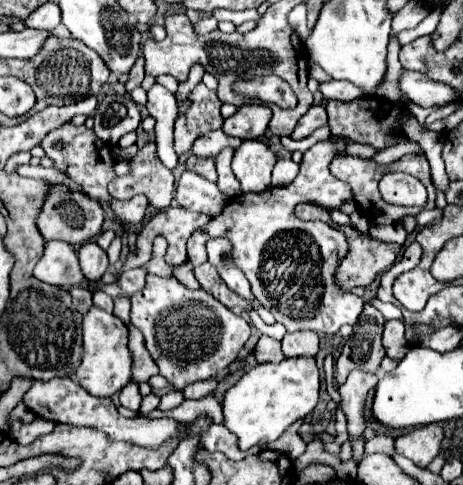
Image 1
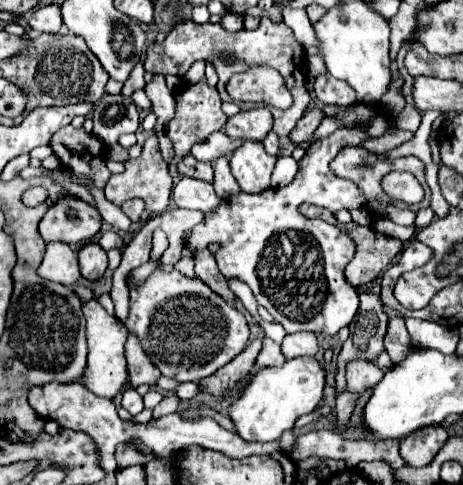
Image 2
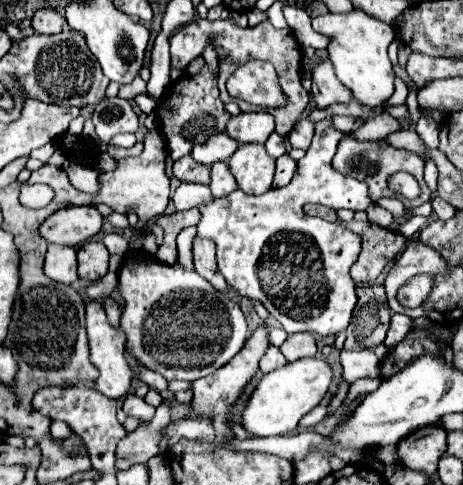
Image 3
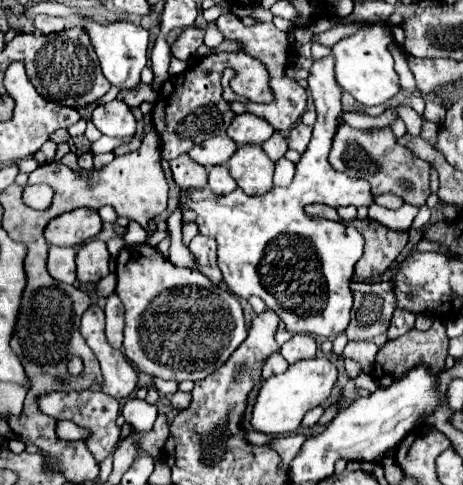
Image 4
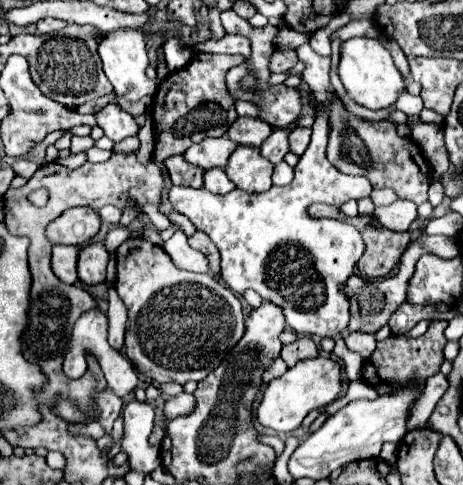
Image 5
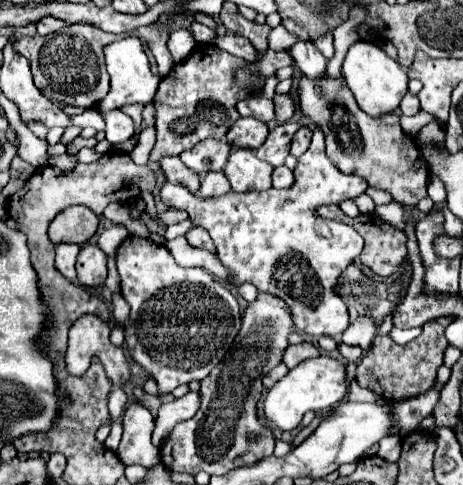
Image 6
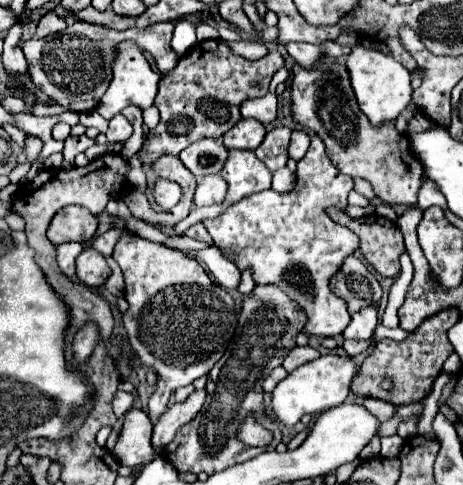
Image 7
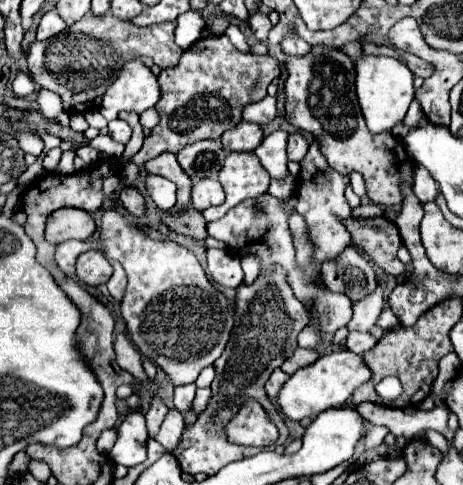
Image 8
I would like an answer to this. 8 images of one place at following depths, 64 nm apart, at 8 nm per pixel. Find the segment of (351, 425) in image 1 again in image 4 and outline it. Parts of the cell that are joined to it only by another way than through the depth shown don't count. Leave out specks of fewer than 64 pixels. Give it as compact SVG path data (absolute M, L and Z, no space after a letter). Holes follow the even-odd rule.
M348 342L344 348L344 358L352 358L360 364L362 374L372 374L376 362L376 344L374 342Z

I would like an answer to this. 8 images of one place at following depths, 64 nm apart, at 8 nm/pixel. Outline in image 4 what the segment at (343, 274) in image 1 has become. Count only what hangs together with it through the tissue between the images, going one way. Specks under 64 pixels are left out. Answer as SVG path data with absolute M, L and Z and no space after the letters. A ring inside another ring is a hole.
M356 220L354 226L366 240L364 254L356 262L354 274L360 280L372 280L376 276L382 276L404 250L408 242L408 232L390 230L374 220Z

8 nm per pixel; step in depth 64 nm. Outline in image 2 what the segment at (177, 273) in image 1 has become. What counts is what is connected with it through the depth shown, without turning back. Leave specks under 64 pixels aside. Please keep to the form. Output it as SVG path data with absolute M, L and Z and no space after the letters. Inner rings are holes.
M184 248L182 260L180 260L174 268L176 268L180 274L184 274L186 278L196 278L196 276L194 276L194 258L192 258L192 254L190 254L188 248Z

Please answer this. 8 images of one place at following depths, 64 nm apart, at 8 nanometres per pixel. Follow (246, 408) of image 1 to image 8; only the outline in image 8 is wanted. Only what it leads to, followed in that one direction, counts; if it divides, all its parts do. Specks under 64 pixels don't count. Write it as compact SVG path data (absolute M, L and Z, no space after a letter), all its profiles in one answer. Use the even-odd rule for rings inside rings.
M350 350L332 352L326 356L320 356L314 364L308 364L300 370L296 370L280 388L276 404L280 406L280 412L288 420L302 420L302 418L316 418L320 412L328 408L342 406L358 388L370 378L370 370L366 368L362 356L352 354Z

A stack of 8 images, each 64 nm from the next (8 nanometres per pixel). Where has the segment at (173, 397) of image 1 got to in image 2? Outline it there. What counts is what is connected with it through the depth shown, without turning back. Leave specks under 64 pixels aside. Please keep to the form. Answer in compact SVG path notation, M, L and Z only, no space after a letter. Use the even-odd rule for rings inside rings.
M176 394L164 396L164 400L154 408L154 420L160 418L160 416L166 416L170 412L176 412L178 410L178 404L180 404L180 398Z

